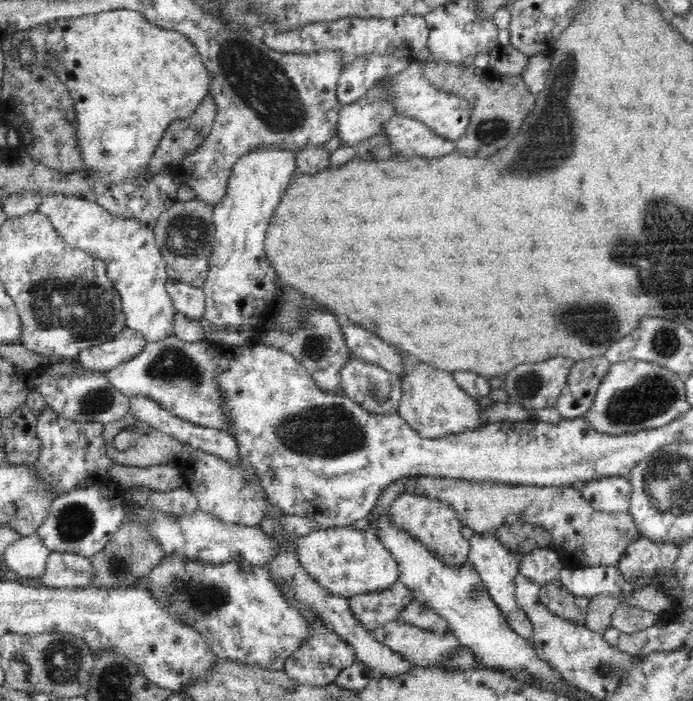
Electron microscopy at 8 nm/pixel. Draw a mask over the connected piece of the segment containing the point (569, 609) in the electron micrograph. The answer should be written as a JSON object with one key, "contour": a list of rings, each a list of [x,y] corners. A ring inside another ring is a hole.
{"contour":[[[559,579],[541,585],[540,598],[554,614],[566,620],[584,623],[588,616],[590,597],[576,596]]]}

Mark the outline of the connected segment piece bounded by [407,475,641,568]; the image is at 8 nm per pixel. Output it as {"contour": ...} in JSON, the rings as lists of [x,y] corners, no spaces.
{"contour":[[[421,475],[412,480],[407,491],[449,502],[458,511],[463,524],[474,530],[475,534],[496,532],[500,527],[518,521],[541,524],[553,534],[553,549],[566,567],[618,567],[626,547],[641,535],[629,512],[614,515],[594,510],[572,485],[526,486],[499,480]]]}

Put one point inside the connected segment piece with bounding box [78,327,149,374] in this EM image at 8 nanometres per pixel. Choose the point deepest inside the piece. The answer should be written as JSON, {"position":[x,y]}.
{"position":[128,344]}

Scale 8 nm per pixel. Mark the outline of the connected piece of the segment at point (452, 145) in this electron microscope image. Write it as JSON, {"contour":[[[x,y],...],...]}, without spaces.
{"contour":[[[413,116],[392,117],[382,132],[390,137],[392,146],[401,156],[440,158],[458,149],[456,140],[436,134],[425,122]]]}

